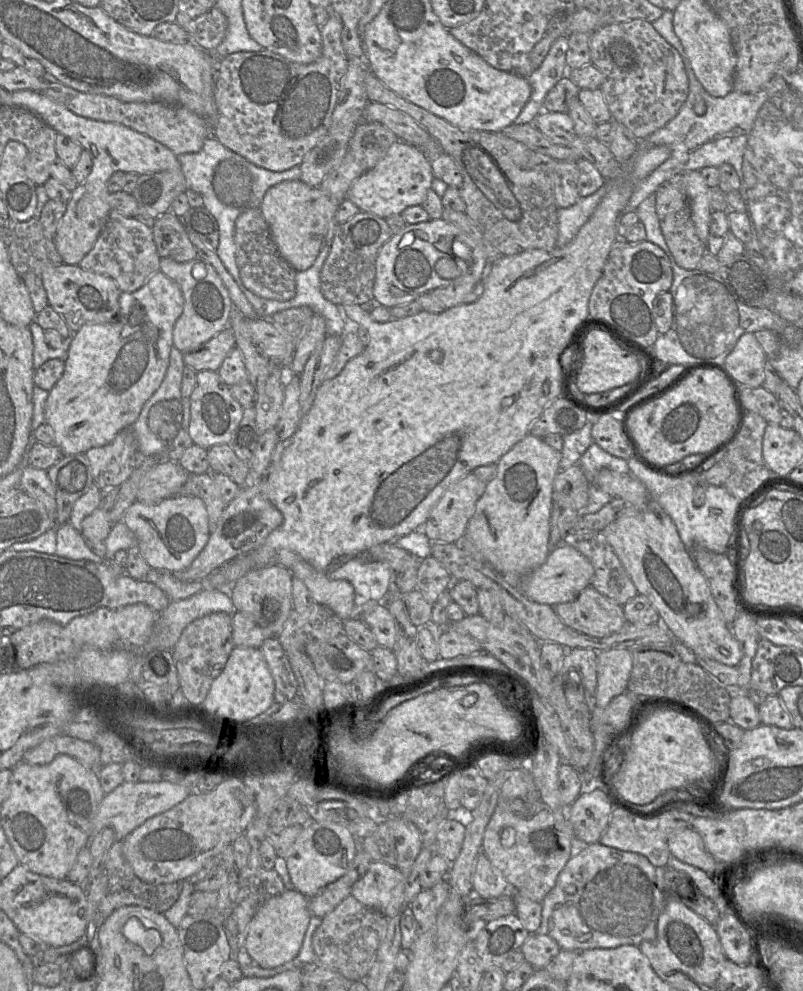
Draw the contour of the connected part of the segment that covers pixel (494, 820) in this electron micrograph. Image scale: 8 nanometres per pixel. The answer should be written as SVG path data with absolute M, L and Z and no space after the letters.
M500 790L499 803L483 835L482 852L490 860L492 865L500 870L512 889L531 900L541 902L554 887L559 873L570 858L573 855L577 855L587 846L589 845L576 839L567 819L567 809L564 809L564 811L552 811L543 808L531 818L523 818L512 813L507 808L507 802L502 802Z

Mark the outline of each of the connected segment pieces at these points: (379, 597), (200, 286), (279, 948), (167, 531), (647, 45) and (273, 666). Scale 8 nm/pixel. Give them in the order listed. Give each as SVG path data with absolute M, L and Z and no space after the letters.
M360 555L328 574L333 580L347 580L354 587L354 603L361 608L370 600L385 602L390 594L392 569L387 562Z
M161 258L160 272L179 286L184 298L183 311L173 328L174 348L186 353L228 327L230 312L235 308L222 280L210 264L200 258L184 263Z
M294 888L266 900L248 924L243 948L254 964L261 968L276 968L292 961L298 955L312 915L309 898Z
M176 495L156 504L135 501L126 510L122 522L135 535L136 545L148 565L171 573L189 567L210 536L205 503L193 496Z
M634 19L601 27L589 37L591 64L603 74L600 89L612 116L626 126L634 136L644 141L671 121L689 94L689 80L679 52L671 46L653 27L652 23Z
M276 637L263 641L259 647L274 680L274 701L283 704L297 694L297 681L289 659Z

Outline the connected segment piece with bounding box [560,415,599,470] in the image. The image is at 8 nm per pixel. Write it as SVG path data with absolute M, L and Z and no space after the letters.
M589 415L589 421L583 428L571 434L563 435L560 470L565 470L578 464L582 455L586 452L590 445L594 443L592 427L598 419L599 417Z

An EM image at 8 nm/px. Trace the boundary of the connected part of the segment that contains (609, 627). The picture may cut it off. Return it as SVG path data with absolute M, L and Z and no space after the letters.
M591 586L575 600L553 606L559 618L572 629L601 637L619 631L627 623L623 605L615 603Z

